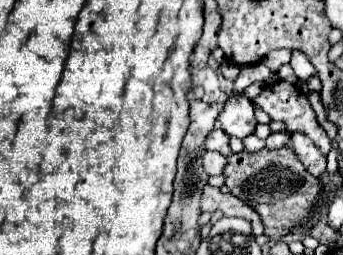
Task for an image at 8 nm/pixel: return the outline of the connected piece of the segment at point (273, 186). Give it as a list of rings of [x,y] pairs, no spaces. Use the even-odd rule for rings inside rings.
[[[281,148],[277,152],[259,150],[255,154],[233,154],[227,158],[223,176],[225,186],[229,186],[231,194],[235,194],[239,200],[259,212],[265,224],[265,236],[269,238],[277,238],[279,234],[289,232],[289,228],[293,228],[295,224],[309,226],[315,220],[315,200],[321,190],[321,184],[305,170],[305,166],[289,148]],[[263,210],[271,210],[271,216],[265,218],[261,214]]]

